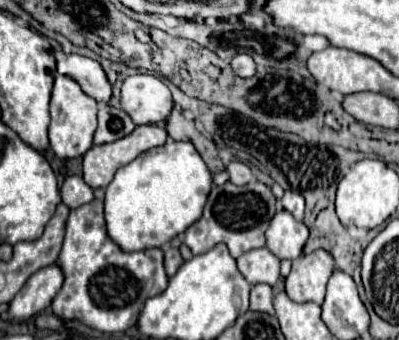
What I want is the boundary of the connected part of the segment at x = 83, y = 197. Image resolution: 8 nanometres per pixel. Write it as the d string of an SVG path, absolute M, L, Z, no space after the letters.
M67 176L61 186L61 198L65 206L77 208L93 200L93 190L85 184L81 176Z

